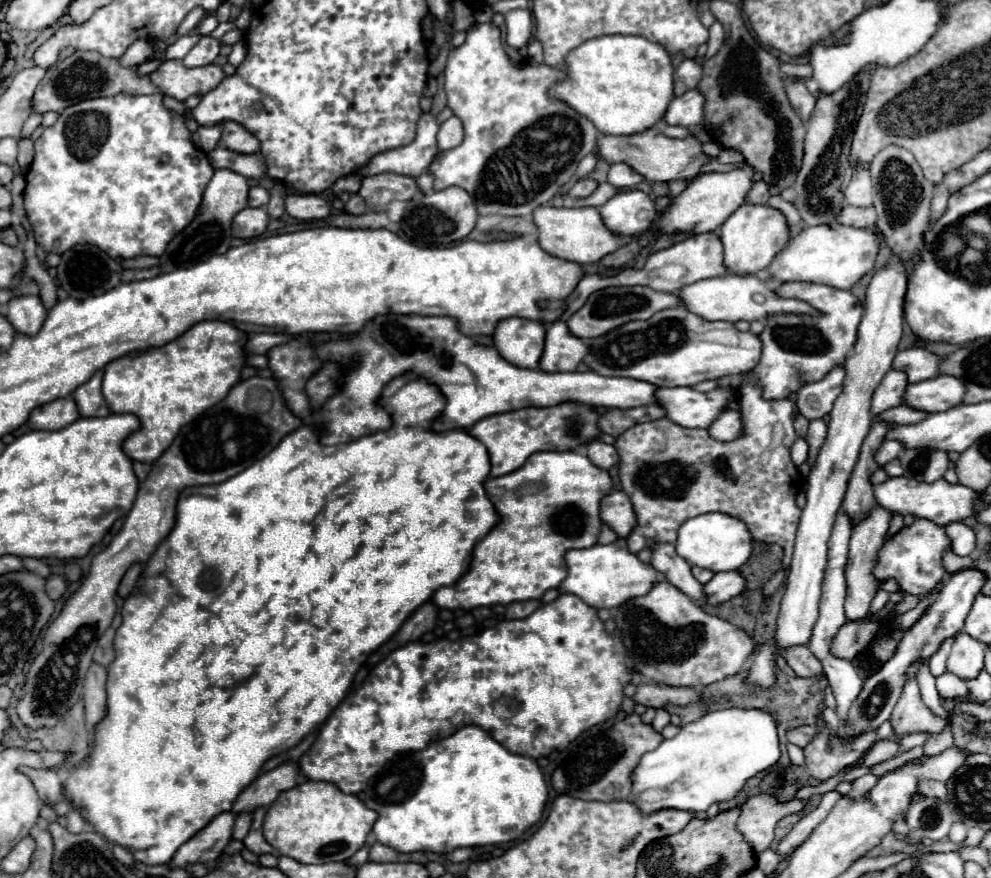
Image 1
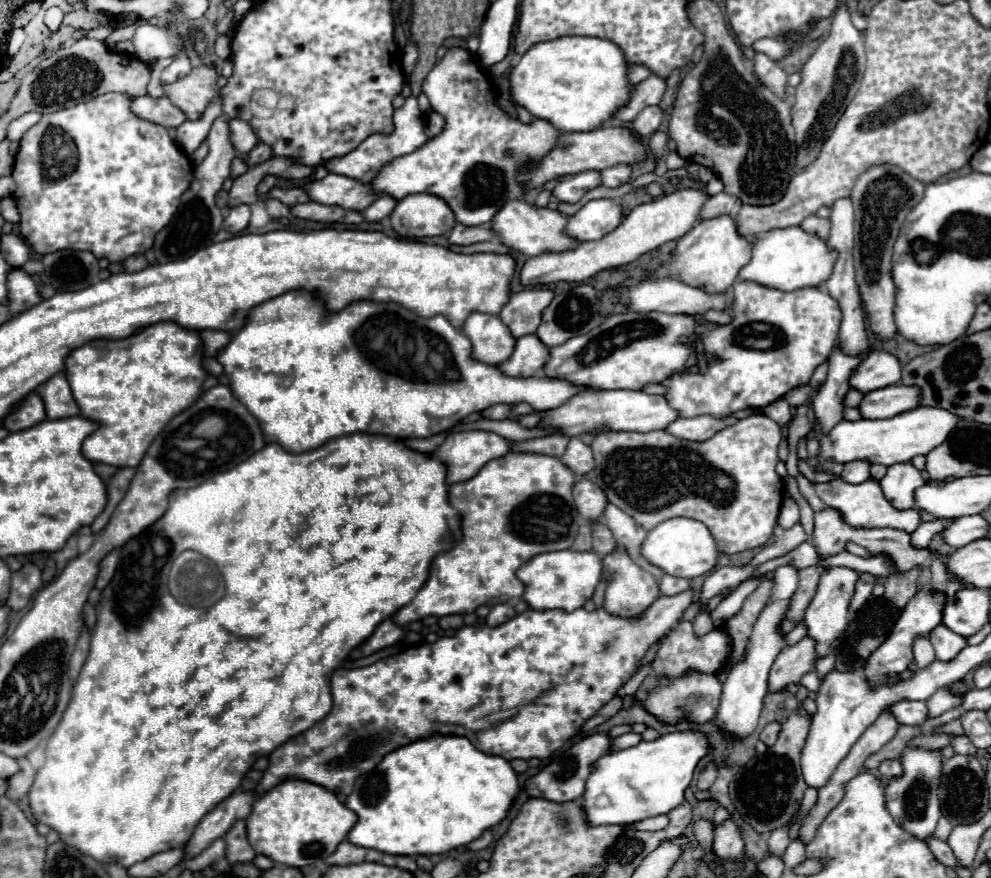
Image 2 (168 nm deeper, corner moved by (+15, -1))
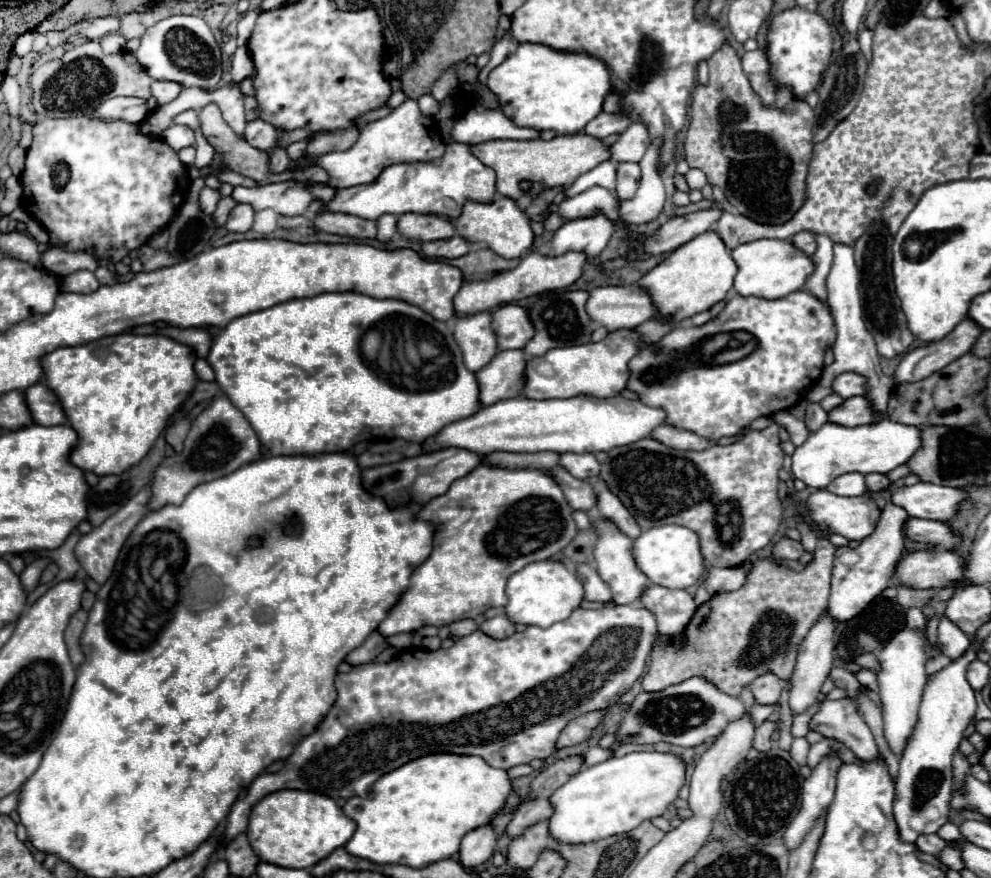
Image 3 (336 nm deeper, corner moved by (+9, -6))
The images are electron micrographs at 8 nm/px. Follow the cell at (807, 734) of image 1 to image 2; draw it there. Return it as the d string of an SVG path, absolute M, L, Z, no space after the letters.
M768 723L762 731L760 731L760 741L766 743L768 747L772 747L776 743L776 737L780 733L780 723Z

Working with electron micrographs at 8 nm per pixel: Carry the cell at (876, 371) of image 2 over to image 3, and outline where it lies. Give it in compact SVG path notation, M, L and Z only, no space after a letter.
M846 372L840 374L834 382L832 388L836 394L840 394L842 398L852 398L852 396L862 396L868 392L868 382L866 376L862 374L854 374L854 372Z

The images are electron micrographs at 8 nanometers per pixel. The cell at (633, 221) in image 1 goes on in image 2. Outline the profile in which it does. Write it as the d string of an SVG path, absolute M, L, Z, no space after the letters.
M594 199L580 207L566 223L564 233L576 241L596 241L620 225L624 211L618 201Z

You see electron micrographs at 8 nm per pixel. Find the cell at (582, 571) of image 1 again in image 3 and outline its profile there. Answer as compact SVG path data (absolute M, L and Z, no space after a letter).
M540 560L524 566L520 572L512 574L506 584L506 614L514 624L534 624L540 628L548 628L554 622L566 620L584 600L582 580L576 570L558 560Z

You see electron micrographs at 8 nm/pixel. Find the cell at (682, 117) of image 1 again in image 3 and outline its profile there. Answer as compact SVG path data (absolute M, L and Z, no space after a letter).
M634 122L630 128L626 128L618 142L610 146L612 160L614 162L640 162L646 148L650 146L650 134L646 134L646 126L642 122Z

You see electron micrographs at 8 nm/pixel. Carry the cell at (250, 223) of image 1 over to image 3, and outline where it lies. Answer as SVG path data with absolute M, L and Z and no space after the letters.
M238 204L230 212L230 218L224 226L228 232L248 232L252 224L254 224L254 210L250 210L250 206L246 204Z

